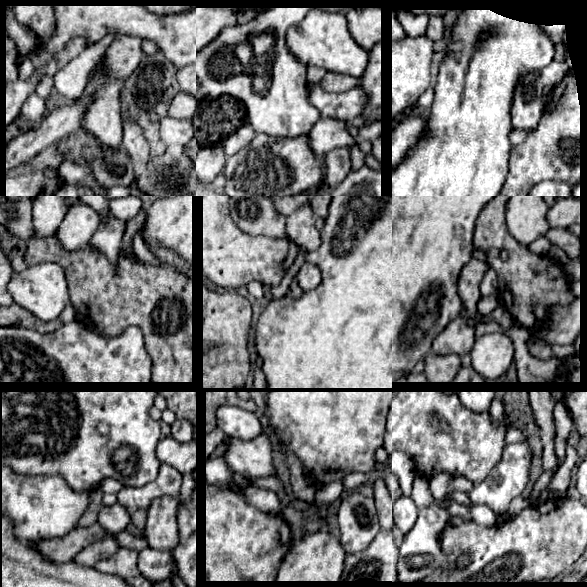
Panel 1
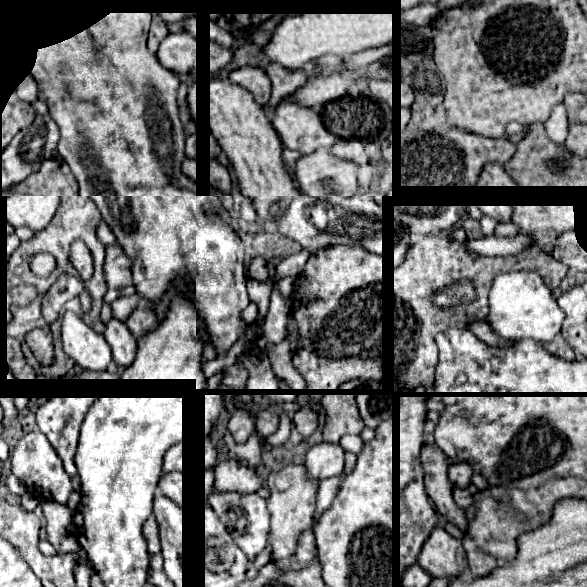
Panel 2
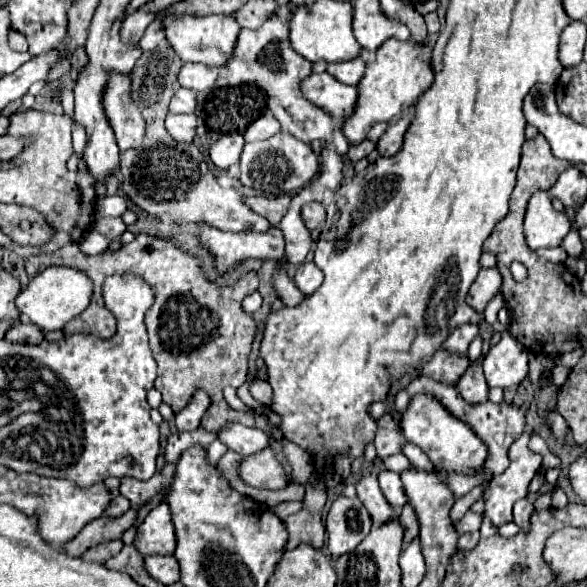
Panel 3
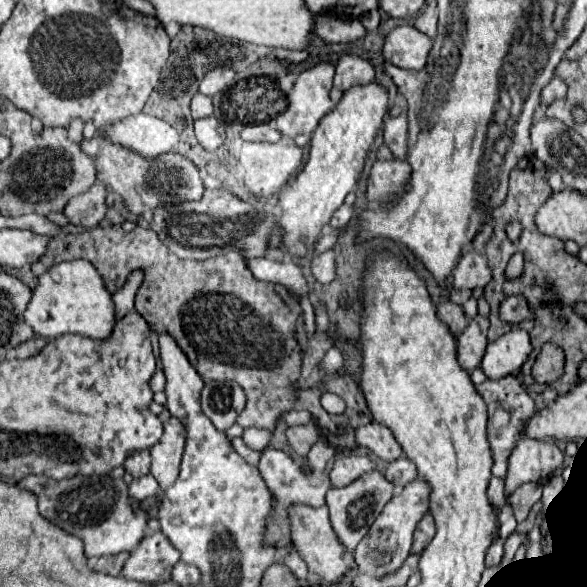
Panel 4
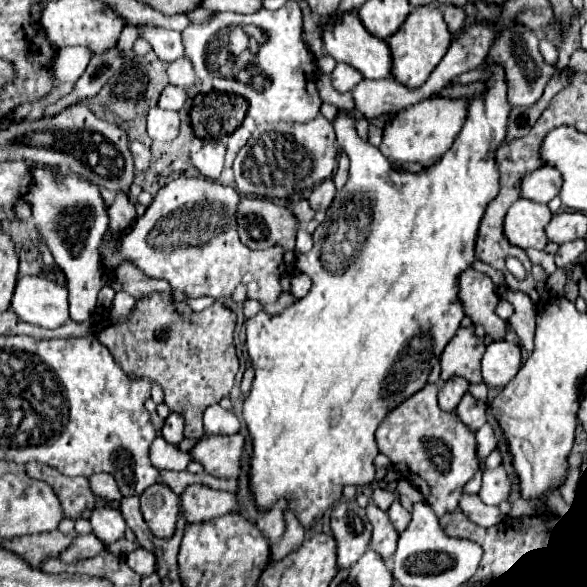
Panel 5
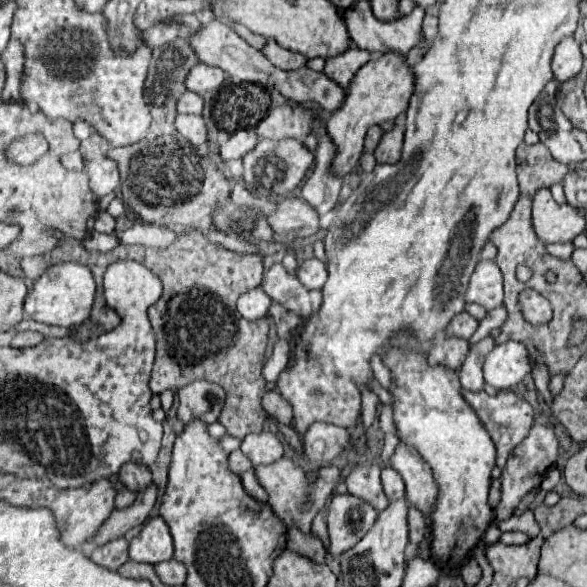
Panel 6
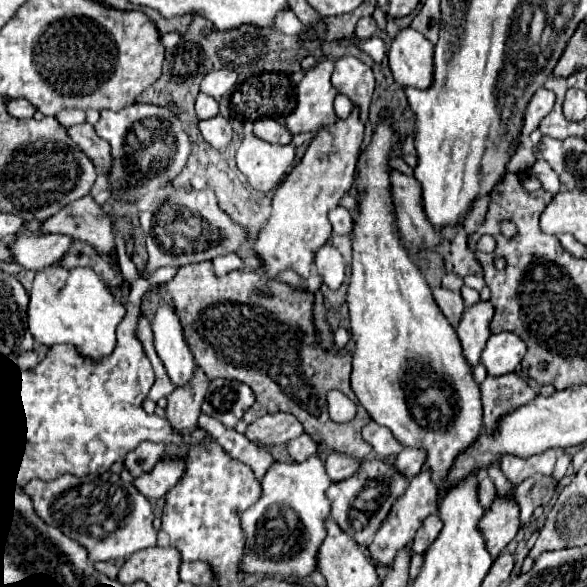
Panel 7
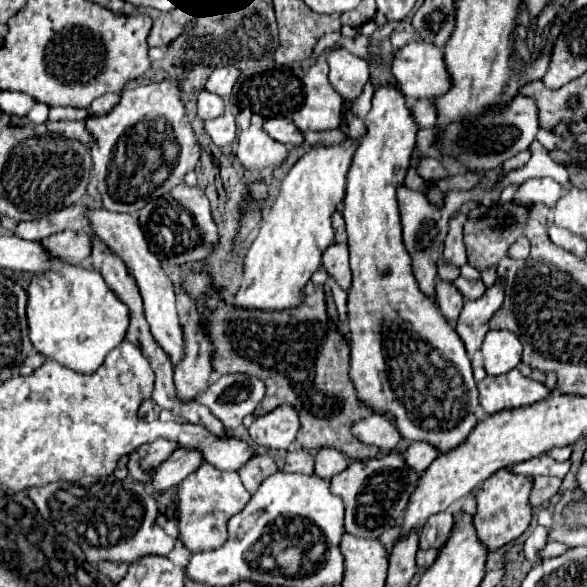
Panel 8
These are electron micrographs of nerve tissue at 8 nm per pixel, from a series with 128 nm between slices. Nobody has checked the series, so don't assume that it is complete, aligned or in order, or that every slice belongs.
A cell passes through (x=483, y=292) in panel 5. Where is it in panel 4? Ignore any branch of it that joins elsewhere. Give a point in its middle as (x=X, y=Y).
(x=473, y=270)

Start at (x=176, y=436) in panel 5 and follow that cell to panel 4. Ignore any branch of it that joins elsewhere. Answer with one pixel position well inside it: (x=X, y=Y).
(x=223, y=402)

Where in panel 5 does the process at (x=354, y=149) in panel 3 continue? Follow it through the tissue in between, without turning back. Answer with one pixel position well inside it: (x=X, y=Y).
(x=342, y=174)

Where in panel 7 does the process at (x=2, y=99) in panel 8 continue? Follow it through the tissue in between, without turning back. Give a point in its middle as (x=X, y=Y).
(x=19, y=108)

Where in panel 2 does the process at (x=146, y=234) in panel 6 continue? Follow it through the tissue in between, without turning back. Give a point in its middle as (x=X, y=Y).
(x=489, y=246)

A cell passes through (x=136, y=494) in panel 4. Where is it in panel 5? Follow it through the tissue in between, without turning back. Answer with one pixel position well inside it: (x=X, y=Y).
(x=108, y=525)

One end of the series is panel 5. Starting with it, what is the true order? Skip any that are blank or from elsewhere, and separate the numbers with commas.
5, 1, 3, 6, 2, 4, 7, 8

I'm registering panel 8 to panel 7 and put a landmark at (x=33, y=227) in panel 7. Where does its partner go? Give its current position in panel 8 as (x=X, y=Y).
(x=33, y=227)

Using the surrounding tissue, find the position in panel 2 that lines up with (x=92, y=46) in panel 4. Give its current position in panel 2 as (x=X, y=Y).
(x=503, y=35)

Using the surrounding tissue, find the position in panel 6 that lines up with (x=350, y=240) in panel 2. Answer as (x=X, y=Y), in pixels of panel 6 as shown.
(x=226, y=243)

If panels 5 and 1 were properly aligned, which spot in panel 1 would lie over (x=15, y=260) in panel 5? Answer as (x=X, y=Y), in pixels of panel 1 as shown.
(x=11, y=250)

